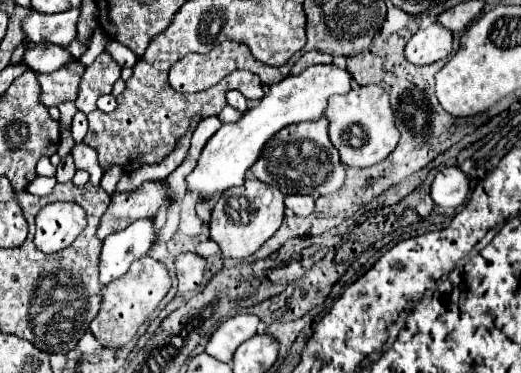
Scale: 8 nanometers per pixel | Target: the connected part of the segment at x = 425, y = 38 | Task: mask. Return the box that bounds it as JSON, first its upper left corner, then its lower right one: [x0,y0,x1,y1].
[405,23,453,65]

